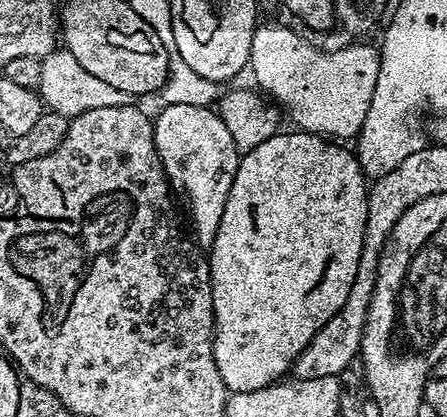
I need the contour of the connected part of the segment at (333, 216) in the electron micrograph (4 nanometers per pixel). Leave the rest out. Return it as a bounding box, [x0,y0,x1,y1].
[208,129,368,393]

